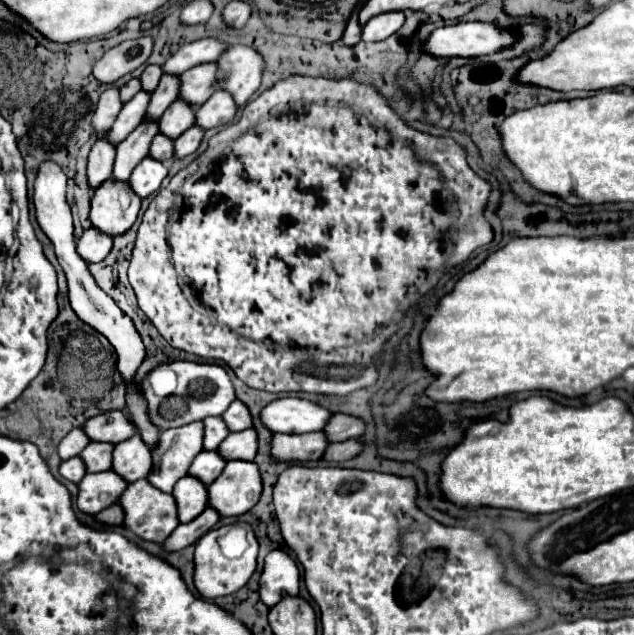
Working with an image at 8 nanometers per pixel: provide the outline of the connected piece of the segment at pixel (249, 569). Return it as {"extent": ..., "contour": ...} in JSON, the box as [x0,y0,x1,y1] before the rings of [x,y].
{"extent":[194,522,258,598],"contour":[[[240,522],[246,530],[248,530],[248,542],[250,542],[250,548],[236,560],[230,560],[226,558],[222,552],[220,552],[220,546],[218,546],[218,536],[226,534],[230,526],[222,526],[218,530],[210,530],[206,532],[198,542],[196,542],[196,552],[194,552],[194,564],[196,564],[196,572],[194,572],[194,584],[198,588],[198,592],[204,596],[204,598],[218,598],[218,596],[226,596],[226,594],[234,594],[238,592],[248,580],[250,576],[254,574],[256,570],[256,556],[258,556],[258,540],[254,536],[254,530],[248,522]]]}

